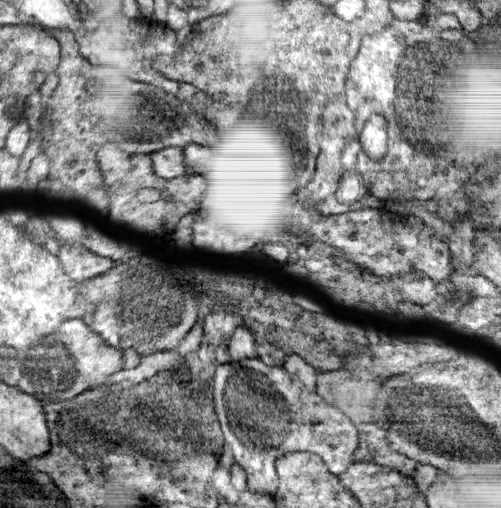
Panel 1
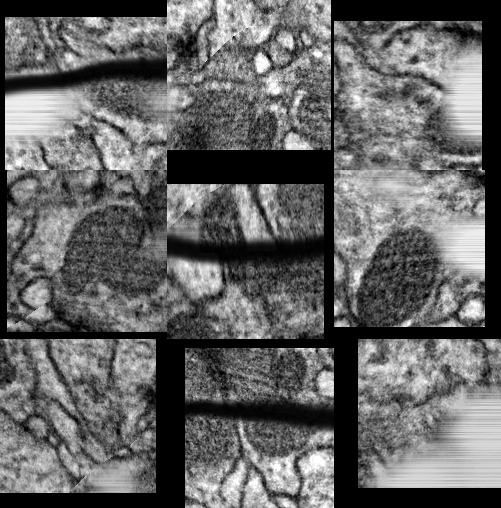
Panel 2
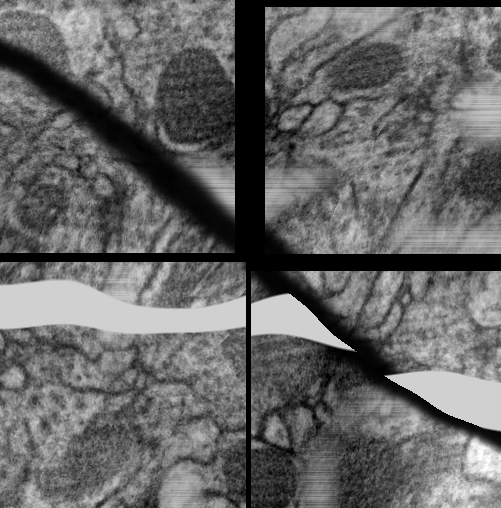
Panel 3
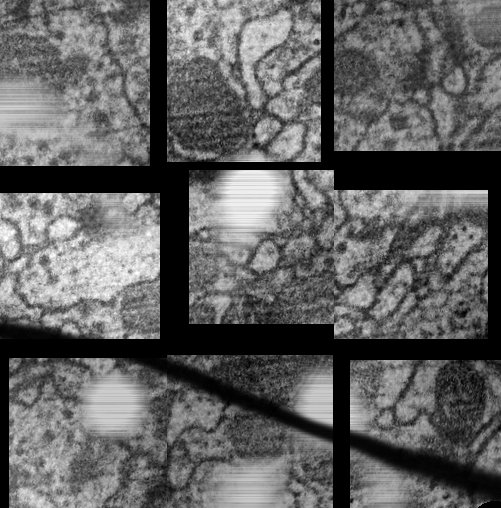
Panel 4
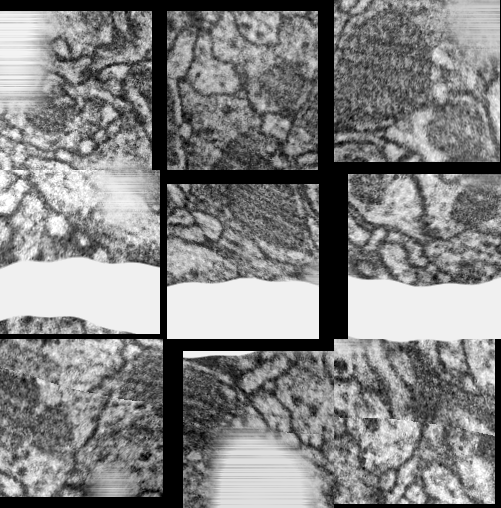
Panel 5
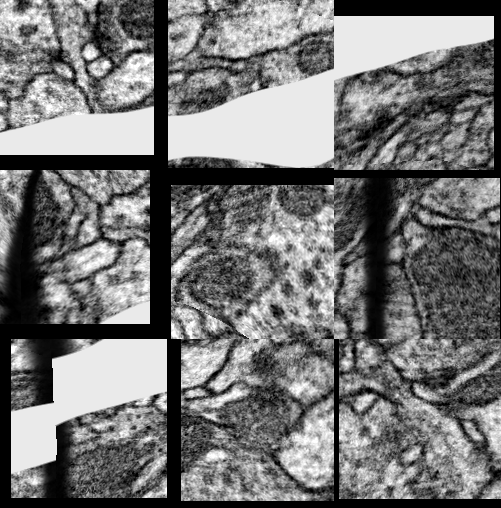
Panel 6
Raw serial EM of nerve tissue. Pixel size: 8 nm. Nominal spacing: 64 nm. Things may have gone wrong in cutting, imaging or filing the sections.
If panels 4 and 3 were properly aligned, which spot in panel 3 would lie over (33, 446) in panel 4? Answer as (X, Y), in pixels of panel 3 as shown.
(31, 440)

